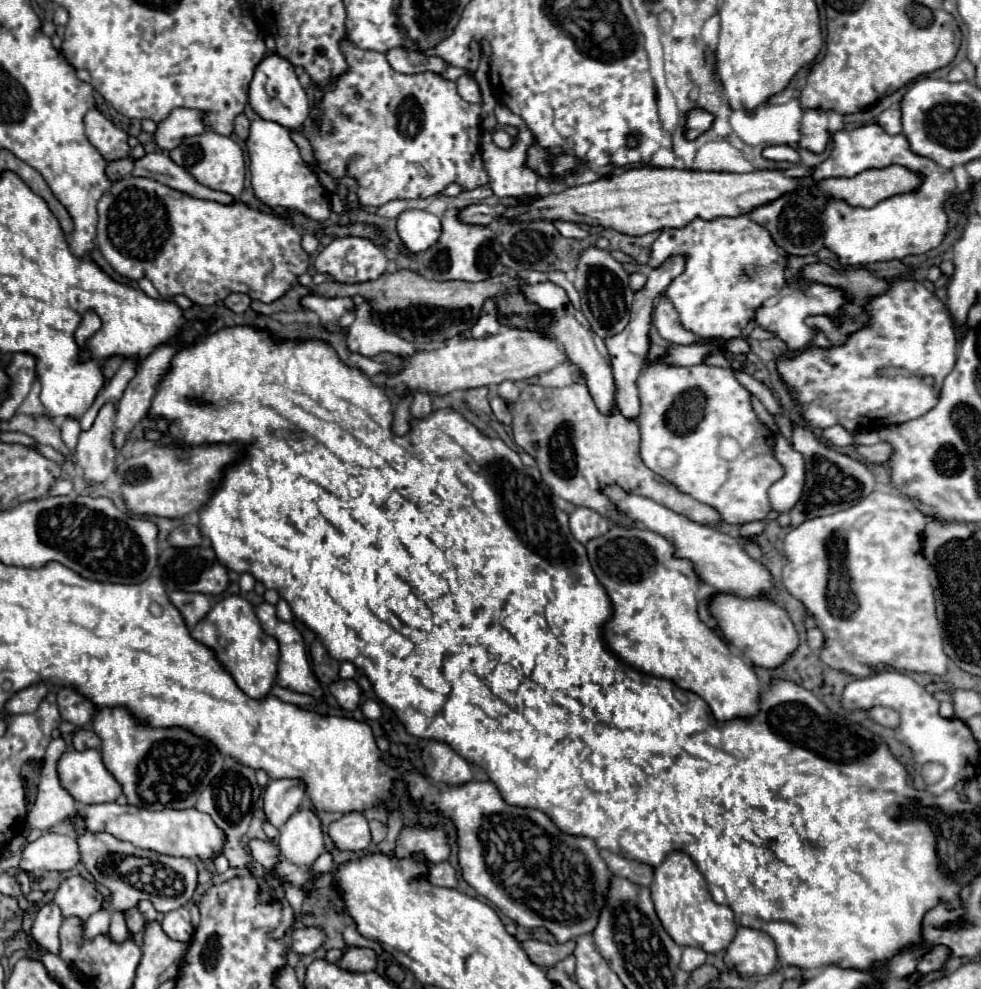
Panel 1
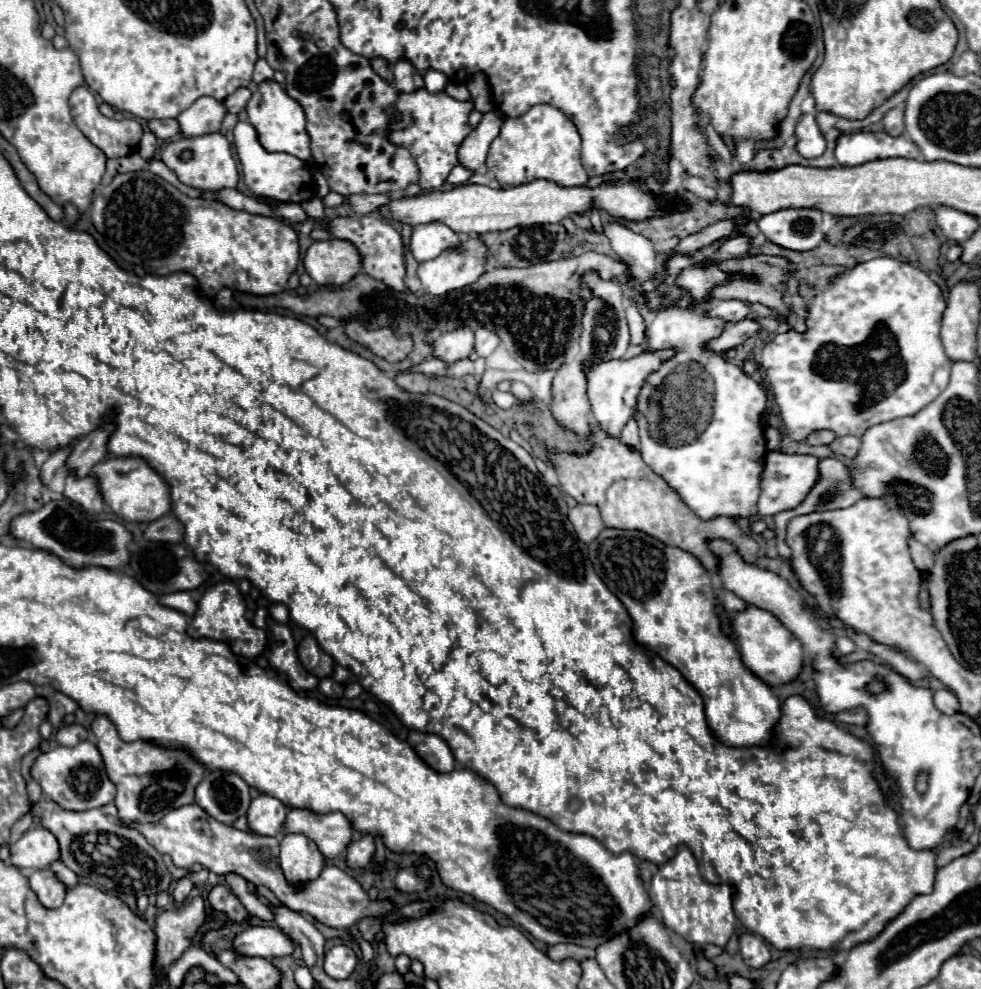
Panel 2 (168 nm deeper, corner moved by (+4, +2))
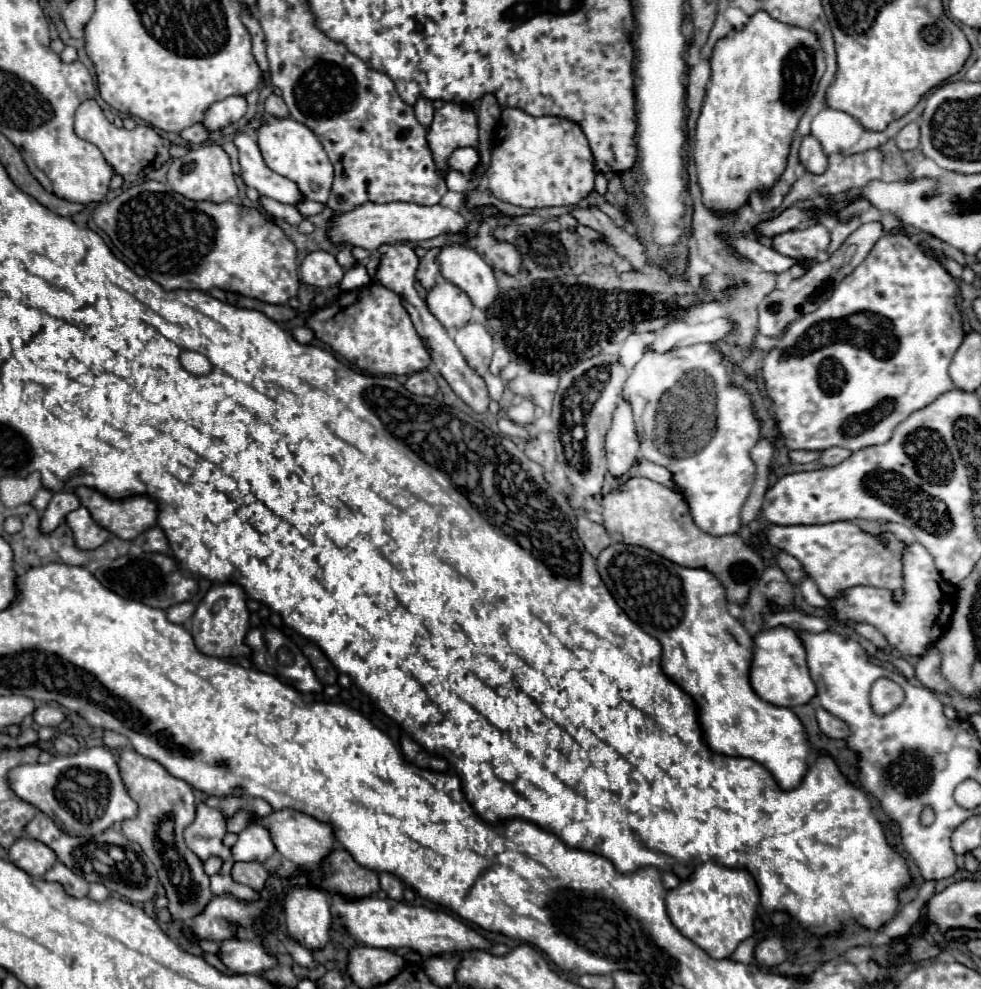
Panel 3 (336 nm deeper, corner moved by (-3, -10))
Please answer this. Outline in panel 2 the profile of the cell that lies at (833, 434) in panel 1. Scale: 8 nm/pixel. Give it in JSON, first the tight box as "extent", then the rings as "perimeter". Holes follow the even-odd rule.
{"extent":[808,431,836,445],"perimeter":[[[814,431],[808,437],[808,445],[830,445],[836,439],[836,435],[832,435],[832,431]]]}

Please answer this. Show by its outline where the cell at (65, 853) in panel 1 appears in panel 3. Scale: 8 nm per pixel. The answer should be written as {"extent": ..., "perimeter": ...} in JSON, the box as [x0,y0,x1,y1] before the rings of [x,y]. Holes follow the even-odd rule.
{"extent":[9,837,57,879],"perimeter":[[[31,837],[17,839],[9,849],[9,859],[35,879],[43,877],[57,863],[55,851]]]}

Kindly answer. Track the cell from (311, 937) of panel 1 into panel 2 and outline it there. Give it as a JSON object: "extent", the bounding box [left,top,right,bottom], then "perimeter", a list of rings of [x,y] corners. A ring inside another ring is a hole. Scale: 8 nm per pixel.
{"extent":[232,927,294,957],"perimeter":[[[248,927],[242,933],[238,933],[232,941],[234,953],[242,957],[284,957],[294,951],[294,943],[278,929],[278,927]]]}

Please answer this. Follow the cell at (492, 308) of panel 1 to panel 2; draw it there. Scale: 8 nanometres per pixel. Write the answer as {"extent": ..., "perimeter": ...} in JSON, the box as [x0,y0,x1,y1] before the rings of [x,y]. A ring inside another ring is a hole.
{"extent":[476,327,500,357],"perimeter":[[[484,327],[476,331],[476,353],[478,353],[478,357],[488,357],[498,345],[500,345],[500,339],[496,333],[492,333]]]}

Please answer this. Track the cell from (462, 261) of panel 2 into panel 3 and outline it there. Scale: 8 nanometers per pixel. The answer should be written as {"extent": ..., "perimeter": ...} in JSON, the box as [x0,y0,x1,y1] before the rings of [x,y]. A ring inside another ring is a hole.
{"extent":[427,277,473,329],"perimeter":[[[439,277],[435,287],[429,289],[427,307],[445,329],[465,325],[471,319],[473,311],[473,303],[467,293],[459,291],[459,287],[447,283],[447,279],[443,277]]]}

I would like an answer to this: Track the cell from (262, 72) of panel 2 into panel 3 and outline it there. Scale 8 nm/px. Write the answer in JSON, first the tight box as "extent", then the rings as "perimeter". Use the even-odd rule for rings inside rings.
{"extent":[265,93,289,117],"perimeter":[[[271,93],[267,99],[265,99],[265,111],[269,115],[275,115],[275,117],[289,117],[289,111],[287,111],[287,105],[283,103],[283,97]]]}

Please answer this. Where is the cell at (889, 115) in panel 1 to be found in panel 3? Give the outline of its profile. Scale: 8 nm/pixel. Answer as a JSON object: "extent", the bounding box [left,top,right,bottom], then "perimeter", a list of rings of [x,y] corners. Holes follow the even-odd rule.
{"extent":[893,121,919,151],"perimeter":[[[913,121],[909,125],[905,125],[895,137],[893,141],[897,143],[897,147],[901,151],[913,151],[919,147],[919,125]]]}

